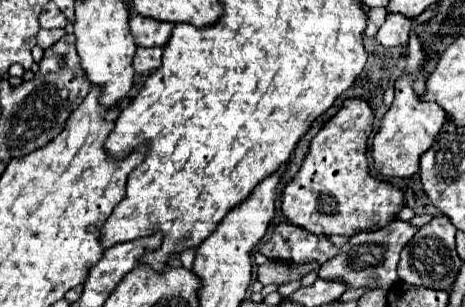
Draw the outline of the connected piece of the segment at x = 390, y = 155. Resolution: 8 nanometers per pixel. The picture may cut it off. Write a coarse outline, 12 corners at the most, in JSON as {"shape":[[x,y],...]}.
{"shape":[[419,73],[395,83],[395,101],[371,145],[383,177],[407,179],[447,115],[419,101]]}

